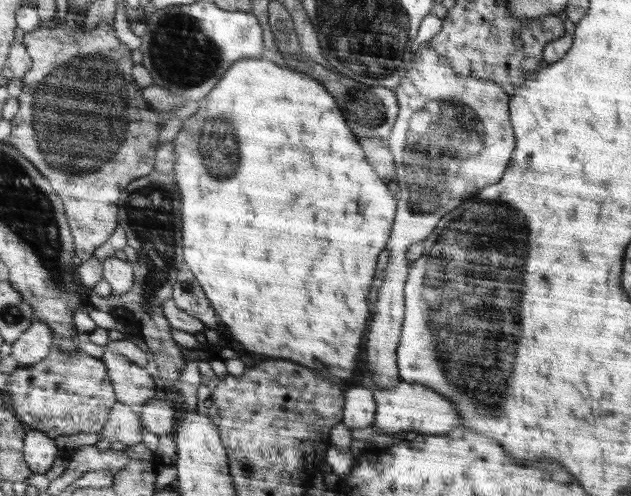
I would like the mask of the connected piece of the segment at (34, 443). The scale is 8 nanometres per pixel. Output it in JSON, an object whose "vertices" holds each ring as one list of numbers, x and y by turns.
{"vertices":[[36,430,28,433,23,450,26,462,34,475,46,474,60,451,53,439]]}

